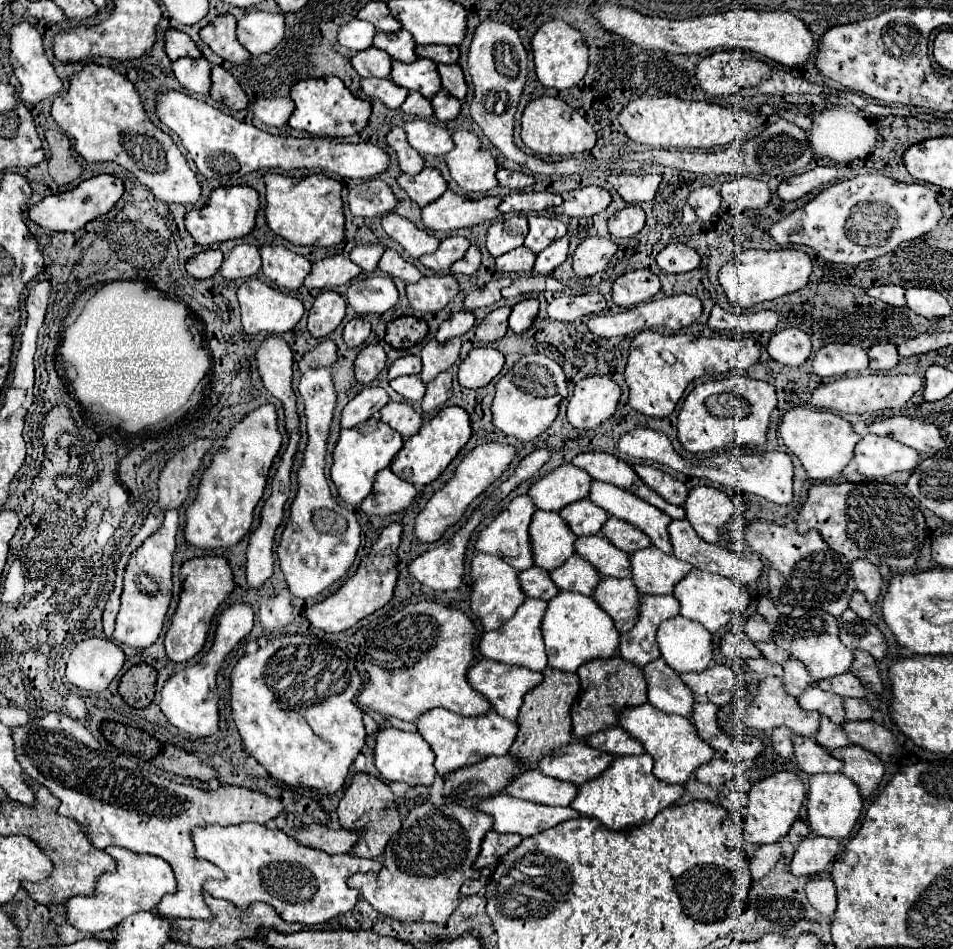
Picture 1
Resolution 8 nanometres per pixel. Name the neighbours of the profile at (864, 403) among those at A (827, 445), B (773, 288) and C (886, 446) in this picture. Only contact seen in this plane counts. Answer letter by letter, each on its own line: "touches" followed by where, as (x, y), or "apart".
A: touches (825, 409)
B: apart
C: apart

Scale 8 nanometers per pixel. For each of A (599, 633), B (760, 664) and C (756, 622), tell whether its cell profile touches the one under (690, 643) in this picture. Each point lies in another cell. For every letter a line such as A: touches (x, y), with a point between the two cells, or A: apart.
A: apart
B: apart
C: apart

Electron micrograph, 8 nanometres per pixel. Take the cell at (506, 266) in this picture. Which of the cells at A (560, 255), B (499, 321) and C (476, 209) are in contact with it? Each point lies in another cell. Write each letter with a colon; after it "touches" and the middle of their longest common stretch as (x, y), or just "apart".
A: touches (534, 263)
B: apart
C: apart

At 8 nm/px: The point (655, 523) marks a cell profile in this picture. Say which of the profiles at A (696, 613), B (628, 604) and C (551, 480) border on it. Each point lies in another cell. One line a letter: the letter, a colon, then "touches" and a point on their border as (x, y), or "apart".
A: apart
B: apart
C: touches (591, 488)

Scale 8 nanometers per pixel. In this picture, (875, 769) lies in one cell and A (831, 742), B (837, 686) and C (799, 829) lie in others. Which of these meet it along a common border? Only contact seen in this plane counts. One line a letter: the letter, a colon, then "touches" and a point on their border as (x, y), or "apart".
A: touches (840, 746)
B: apart
C: apart

